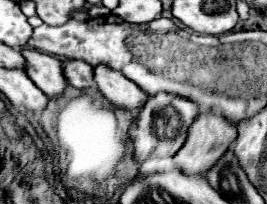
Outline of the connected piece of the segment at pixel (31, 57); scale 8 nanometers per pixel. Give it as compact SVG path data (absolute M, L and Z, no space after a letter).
M22 49L22 57L26 59L26 75L40 87L48 97L58 97L68 85L62 75L62 61L58 57L46 55L34 49Z

